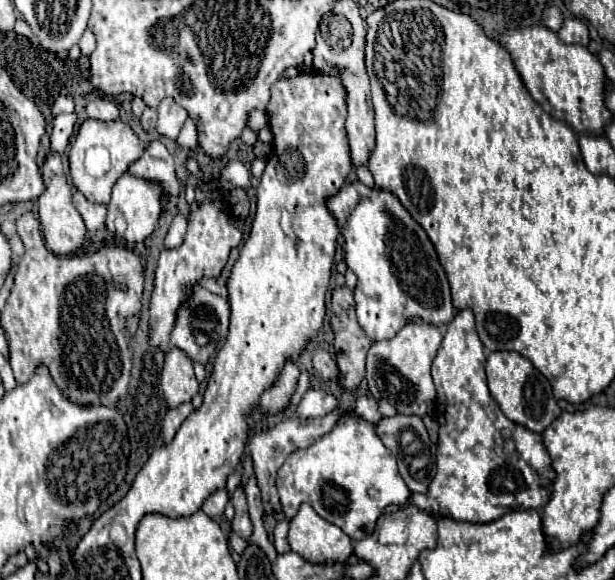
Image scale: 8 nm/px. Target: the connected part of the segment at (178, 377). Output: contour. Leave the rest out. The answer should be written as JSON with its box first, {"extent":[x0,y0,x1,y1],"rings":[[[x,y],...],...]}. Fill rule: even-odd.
{"extent":[161,347,199,409],"rings":[[[175,347],[165,355],[161,389],[169,409],[175,409],[181,403],[189,403],[199,391],[191,359]]]}

